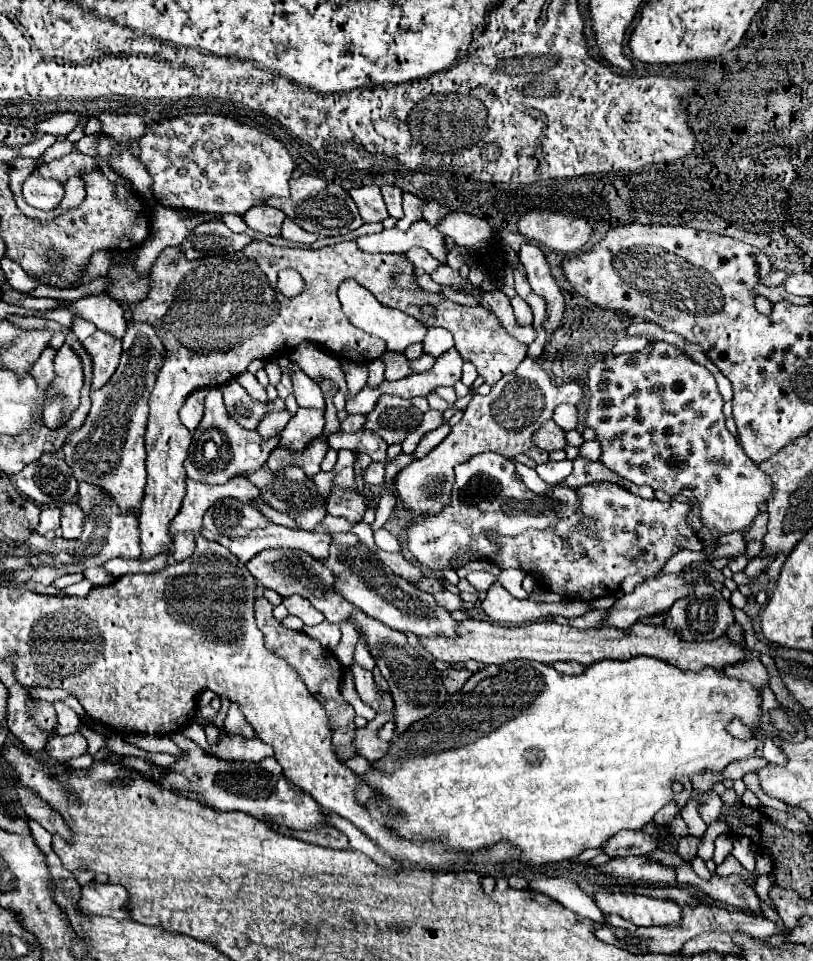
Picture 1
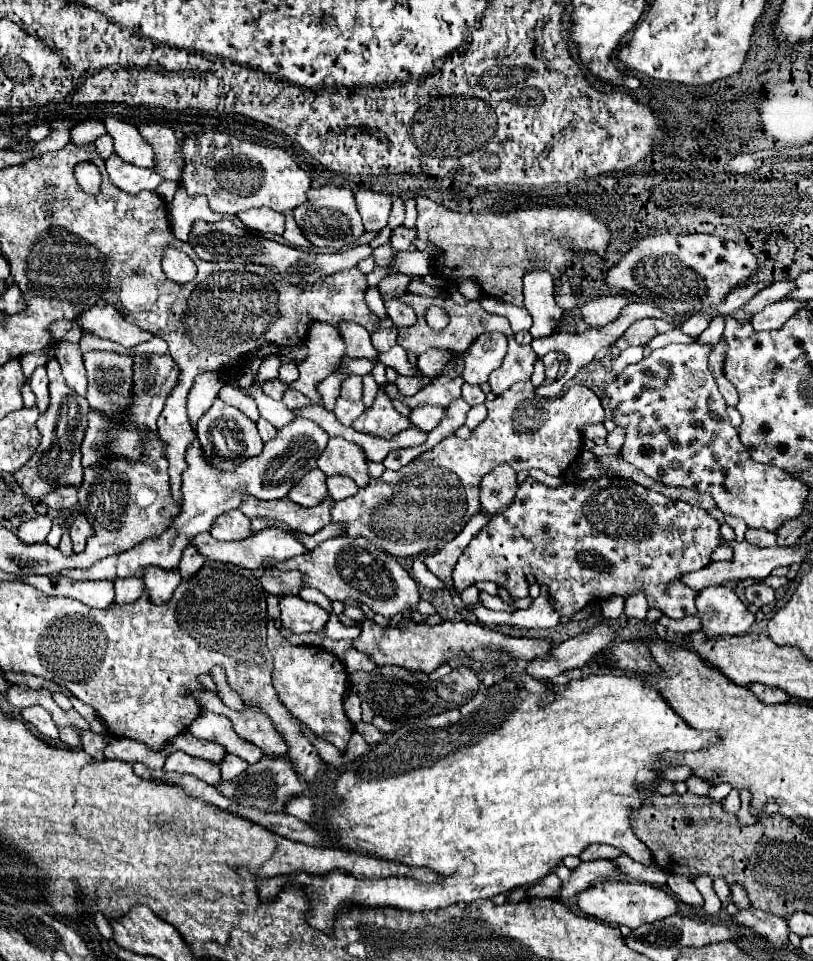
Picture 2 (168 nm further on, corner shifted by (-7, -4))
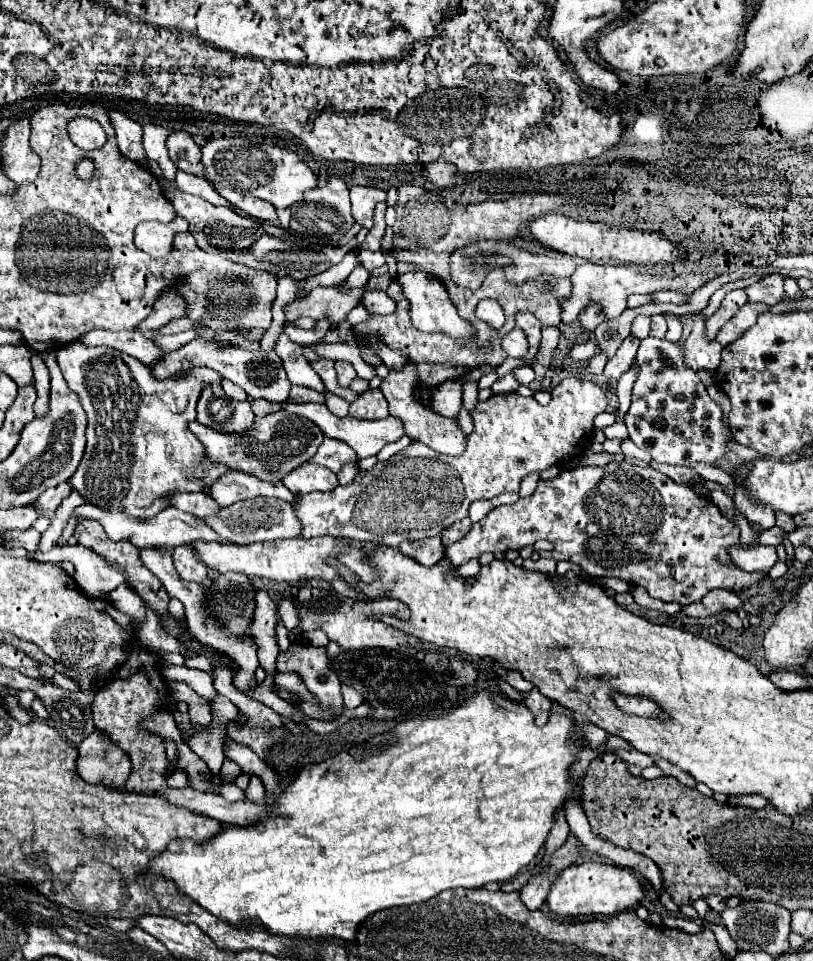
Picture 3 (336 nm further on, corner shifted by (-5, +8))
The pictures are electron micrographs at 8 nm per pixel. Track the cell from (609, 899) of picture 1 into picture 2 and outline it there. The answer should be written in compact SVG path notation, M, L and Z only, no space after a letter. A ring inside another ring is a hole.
M604 880L596 882L584 892L576 896L576 906L592 918L598 918L610 926L630 926L638 928L642 924L650 924L662 918L668 918L678 912L678 904L672 894L654 888L644 882L630 882L630 880Z

